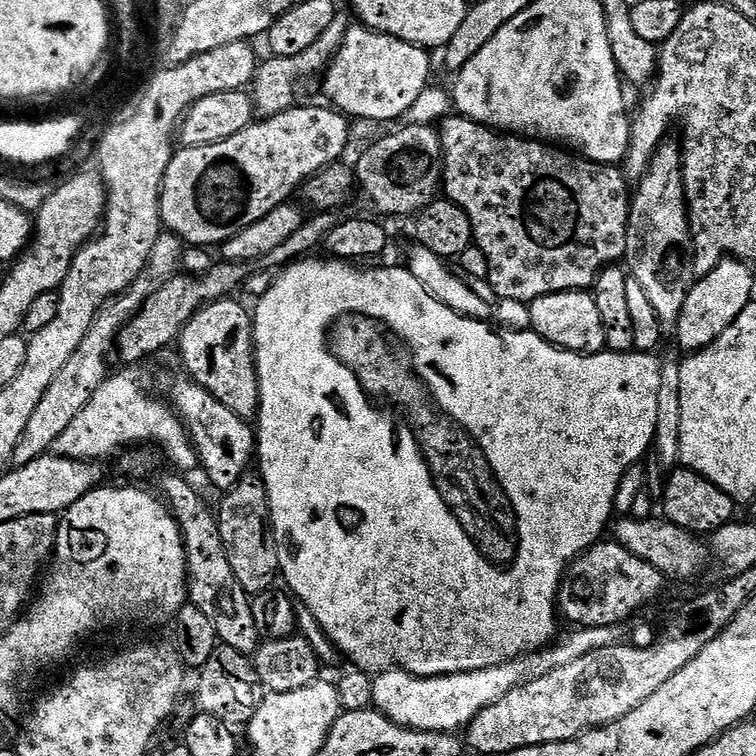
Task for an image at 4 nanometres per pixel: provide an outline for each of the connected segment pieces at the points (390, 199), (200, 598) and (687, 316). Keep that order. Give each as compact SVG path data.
M405 123L404 128L376 140L354 164L354 180L364 196L384 216L415 217L442 192L442 146L440 133L431 123Z
M171 474L161 482L159 491L184 535L188 559L188 595L196 609L214 623L217 641L247 656L255 655L262 640L260 624L254 620L251 597L238 584L230 568L222 538L219 537L217 513L208 509L203 498L187 484L185 477Z
M726 258L721 264L714 266L710 274L699 277L689 287L680 320L674 326L676 340L685 348L685 353L700 352L710 346L731 326L734 318L742 314L744 307L753 303L752 272L753 269L743 260Z

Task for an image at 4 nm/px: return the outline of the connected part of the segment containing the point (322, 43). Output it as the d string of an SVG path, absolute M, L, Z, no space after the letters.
M337 14L334 22L330 22L330 27L326 29L326 34L310 46L310 50L302 50L302 54L294 54L294 58L282 58L281 56L272 56L268 61L261 63L256 69L256 76L252 79L250 85L250 95L255 111L261 117L282 114L288 108L297 103L296 91L300 88L303 80L308 80L311 76L319 77L332 57L336 55L339 48L344 45L344 35L348 32L350 21L344 17L344 14Z

